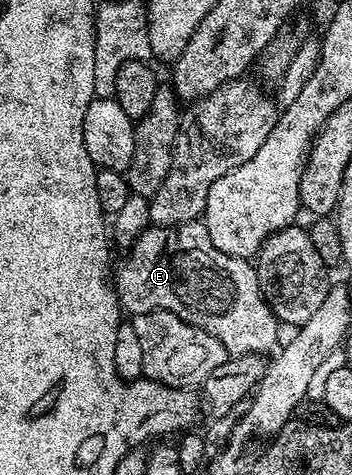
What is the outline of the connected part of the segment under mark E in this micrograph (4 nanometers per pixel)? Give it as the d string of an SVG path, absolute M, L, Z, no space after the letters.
M206 222L182 223L176 227L152 225L142 231L126 251L127 256L120 267L118 264L113 282L119 306L126 314L128 311L128 316L144 315L150 311L177 313L177 317L189 321L189 325L197 325L205 329L205 333L221 340L228 356L231 357L266 356L267 351L271 353L276 350L275 342L279 339L281 324L275 318L270 305L263 300L254 266L246 259L229 257L229 253L221 253L221 249L213 245L213 237L209 237Z

